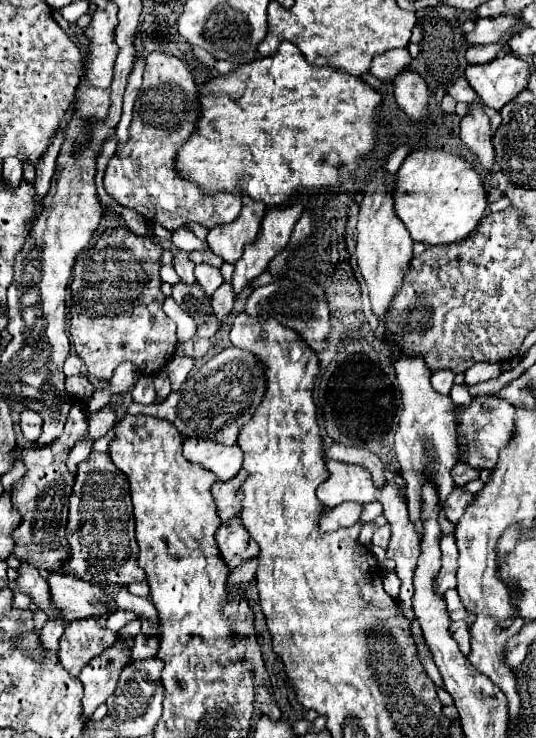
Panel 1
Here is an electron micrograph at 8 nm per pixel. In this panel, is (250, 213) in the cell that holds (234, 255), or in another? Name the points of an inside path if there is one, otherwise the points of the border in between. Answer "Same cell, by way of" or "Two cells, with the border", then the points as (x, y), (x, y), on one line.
Same cell, by way of (242, 235)

